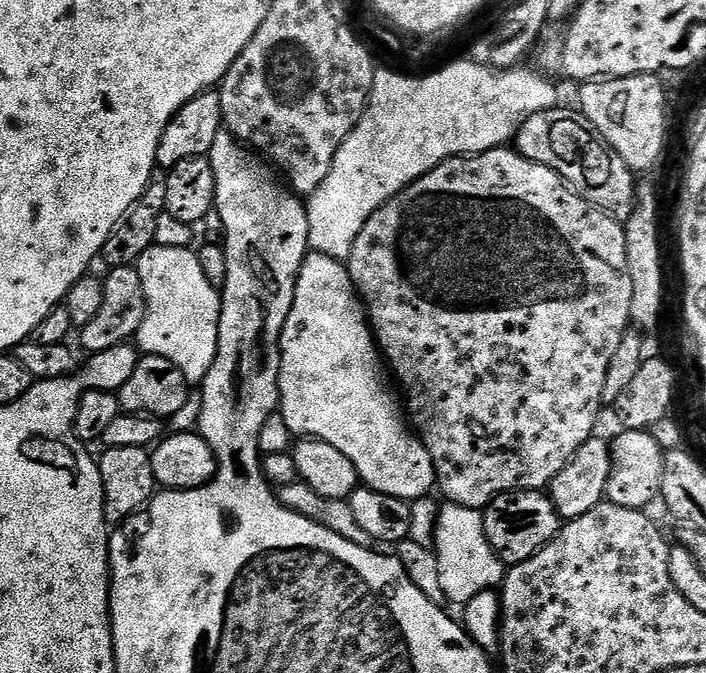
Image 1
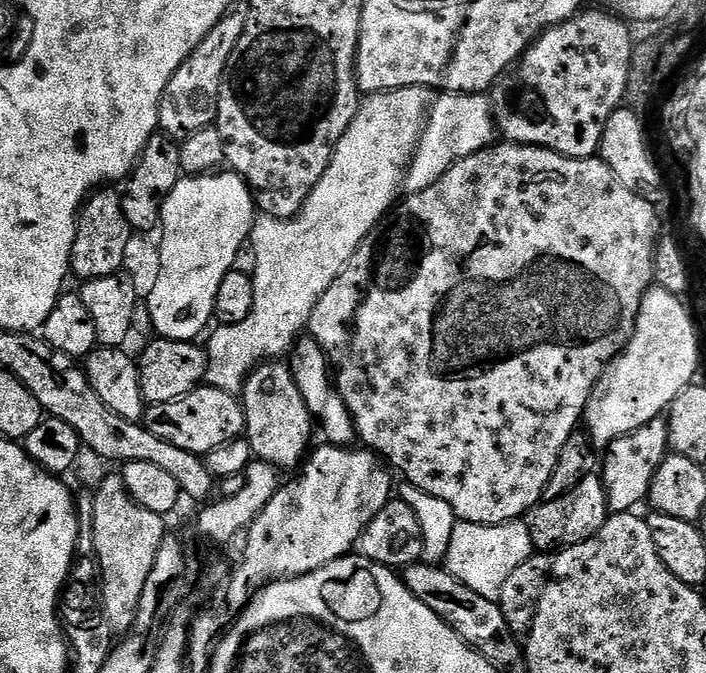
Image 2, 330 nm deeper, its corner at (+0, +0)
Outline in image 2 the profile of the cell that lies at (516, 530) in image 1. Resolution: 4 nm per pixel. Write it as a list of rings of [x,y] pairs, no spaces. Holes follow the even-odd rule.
[[[593,474],[582,478],[570,494],[562,494],[562,498],[541,500],[529,510],[526,523],[530,530],[533,549],[540,554],[551,554],[561,548],[569,548],[575,544],[586,542],[591,536],[596,536],[598,530],[608,521],[610,509],[603,479]]]

